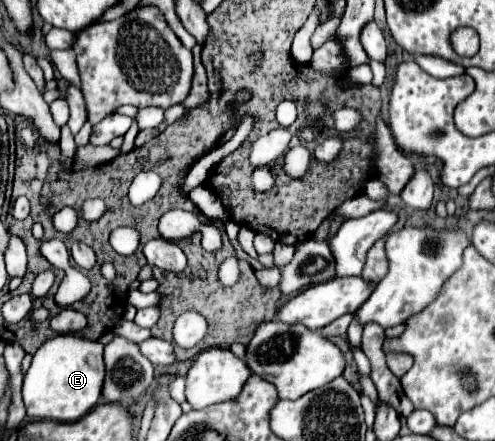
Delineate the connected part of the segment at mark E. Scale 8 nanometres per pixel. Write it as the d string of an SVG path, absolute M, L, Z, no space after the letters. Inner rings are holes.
M72 332L46 340L34 354L32 366L24 374L22 398L28 418L74 422L90 412L102 400L102 382L106 376L102 352L102 342L88 340Z

